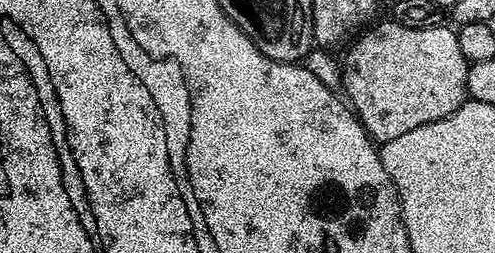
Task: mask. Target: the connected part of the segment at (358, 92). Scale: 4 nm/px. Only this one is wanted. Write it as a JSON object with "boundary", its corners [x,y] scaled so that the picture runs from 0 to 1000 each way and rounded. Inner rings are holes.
{"boundary":[[[794,75],[768,83],[741,111],[721,150],[725,162],[701,202],[699,249],[695,241],[689,261],[689,348],[699,352],[697,395],[705,427],[713,431],[715,458],[737,502],[741,542],[758,561],[778,565],[834,518],[840,502],[857,502],[857,486],[881,486],[881,470],[897,470],[919,447],[945,391],[941,379],[945,245],[937,233],[937,202],[929,202],[923,126],[907,95],[816,107]]]}

